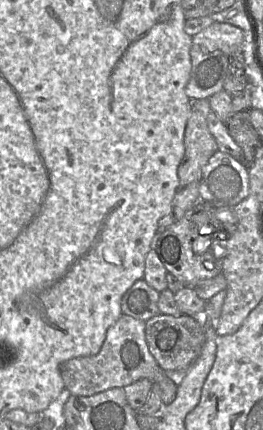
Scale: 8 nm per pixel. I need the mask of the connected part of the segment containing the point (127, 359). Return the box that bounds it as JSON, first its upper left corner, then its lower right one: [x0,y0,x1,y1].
[59,314,179,405]

